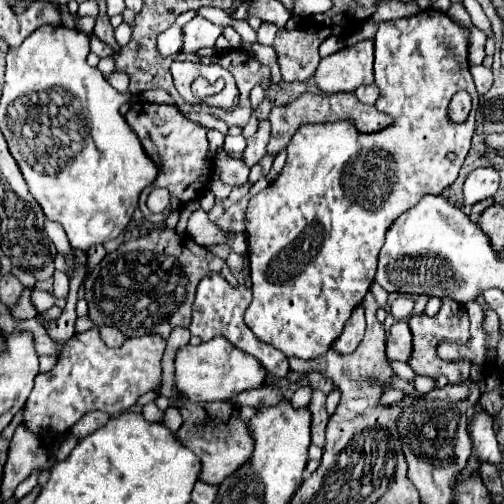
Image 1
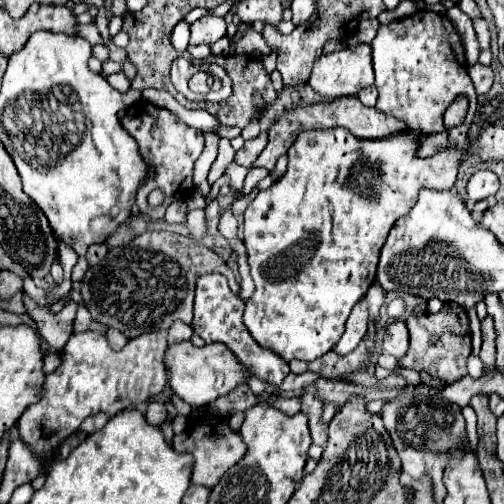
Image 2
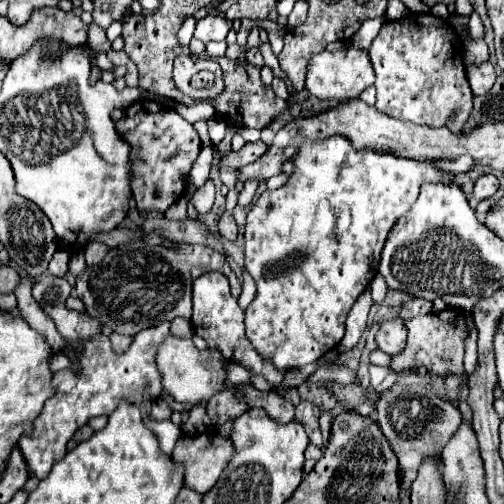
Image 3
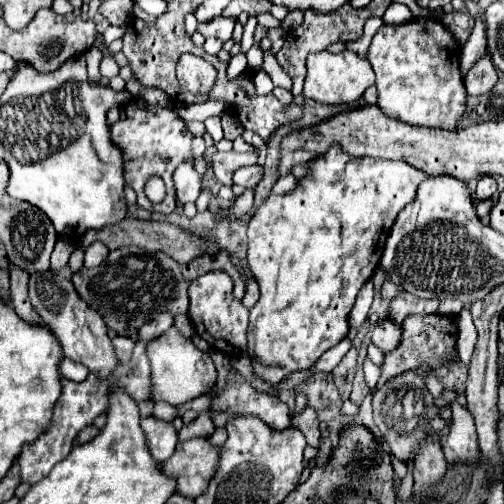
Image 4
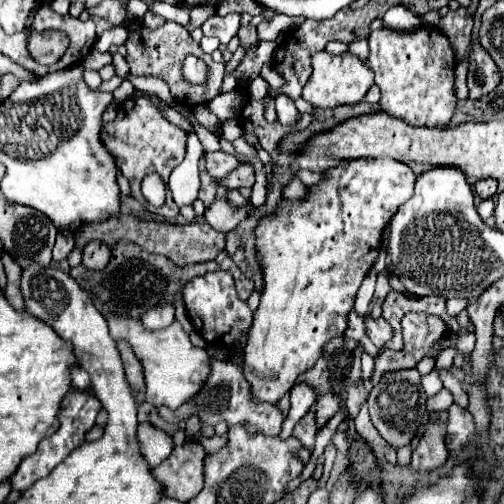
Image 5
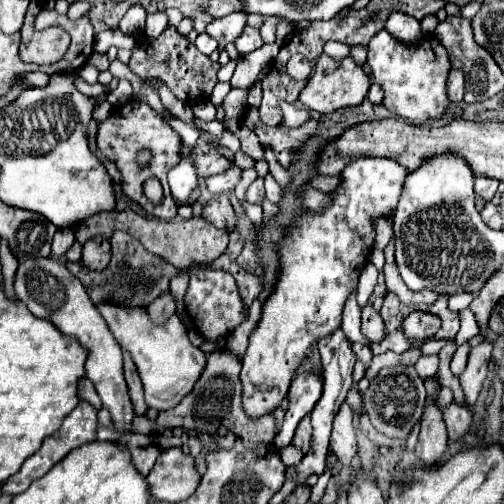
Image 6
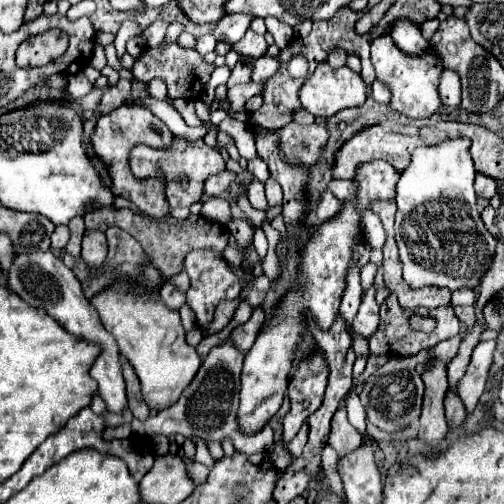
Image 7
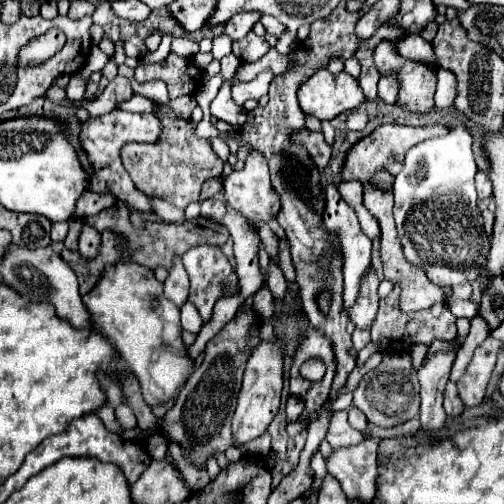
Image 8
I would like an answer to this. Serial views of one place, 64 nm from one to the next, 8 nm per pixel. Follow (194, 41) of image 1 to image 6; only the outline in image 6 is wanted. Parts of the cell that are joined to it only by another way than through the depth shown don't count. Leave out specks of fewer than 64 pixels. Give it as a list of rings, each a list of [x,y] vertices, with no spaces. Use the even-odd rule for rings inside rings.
[[[232,12],[224,18],[216,18],[206,26],[206,34],[218,40],[218,44],[224,48],[228,42],[234,42],[242,28],[246,24],[246,12]]]

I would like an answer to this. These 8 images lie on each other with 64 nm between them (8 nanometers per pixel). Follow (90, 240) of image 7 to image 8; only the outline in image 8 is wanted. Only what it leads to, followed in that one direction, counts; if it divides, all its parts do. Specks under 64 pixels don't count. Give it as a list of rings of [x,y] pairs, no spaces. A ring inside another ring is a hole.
[[[84,224],[82,232],[80,232],[80,246],[78,246],[80,254],[84,258],[96,258],[98,250],[100,250],[100,244],[102,244],[100,240],[102,240],[100,232],[96,232],[96,228]]]

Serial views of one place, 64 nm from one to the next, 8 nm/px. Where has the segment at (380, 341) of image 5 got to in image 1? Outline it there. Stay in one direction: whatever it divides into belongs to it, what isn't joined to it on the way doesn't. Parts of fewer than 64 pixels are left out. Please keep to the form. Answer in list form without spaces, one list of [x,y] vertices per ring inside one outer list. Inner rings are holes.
[[[400,320],[390,328],[390,334],[386,340],[386,354],[390,360],[400,360],[400,362],[410,360],[410,356],[412,356],[412,332],[410,332],[406,320]]]

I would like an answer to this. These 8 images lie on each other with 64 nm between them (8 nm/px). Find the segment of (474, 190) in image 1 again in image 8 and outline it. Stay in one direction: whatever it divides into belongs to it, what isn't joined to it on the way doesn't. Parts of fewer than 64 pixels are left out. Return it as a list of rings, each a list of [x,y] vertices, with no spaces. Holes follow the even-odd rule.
[[[482,170],[476,174],[476,190],[480,198],[492,198],[492,180]]]

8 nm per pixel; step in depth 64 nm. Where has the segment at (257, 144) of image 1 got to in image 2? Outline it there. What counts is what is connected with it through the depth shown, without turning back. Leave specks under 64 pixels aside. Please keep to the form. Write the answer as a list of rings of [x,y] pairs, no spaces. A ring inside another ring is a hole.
[[[260,132],[260,136],[256,136],[254,140],[246,140],[244,148],[236,152],[236,162],[246,168],[252,168],[254,162],[258,160],[260,152],[264,150],[266,142],[268,142],[268,132]]]

